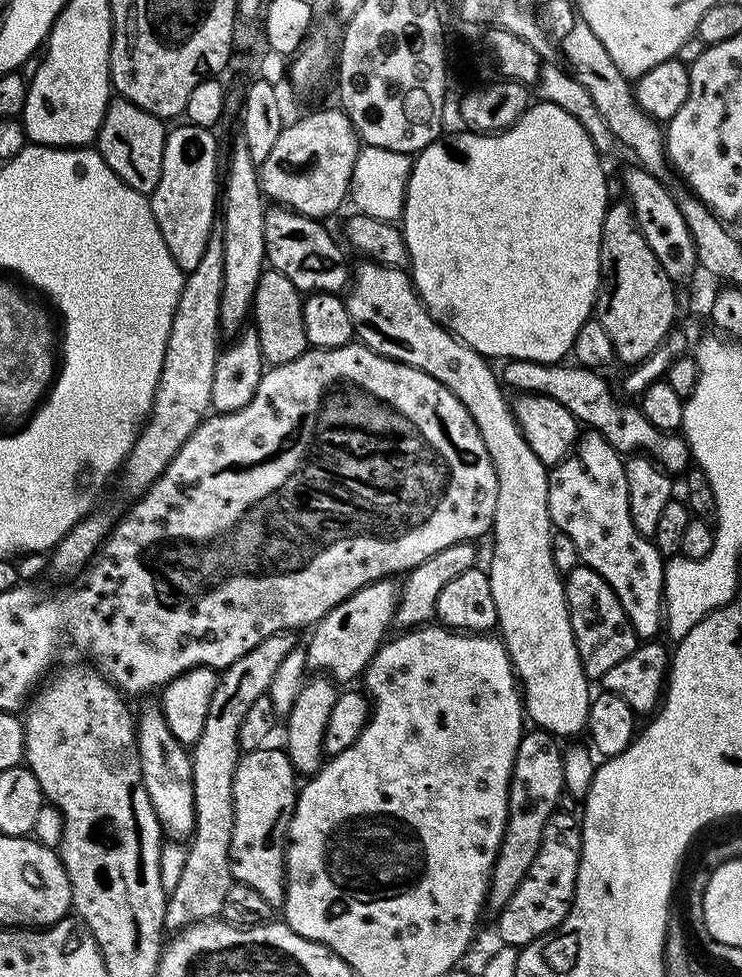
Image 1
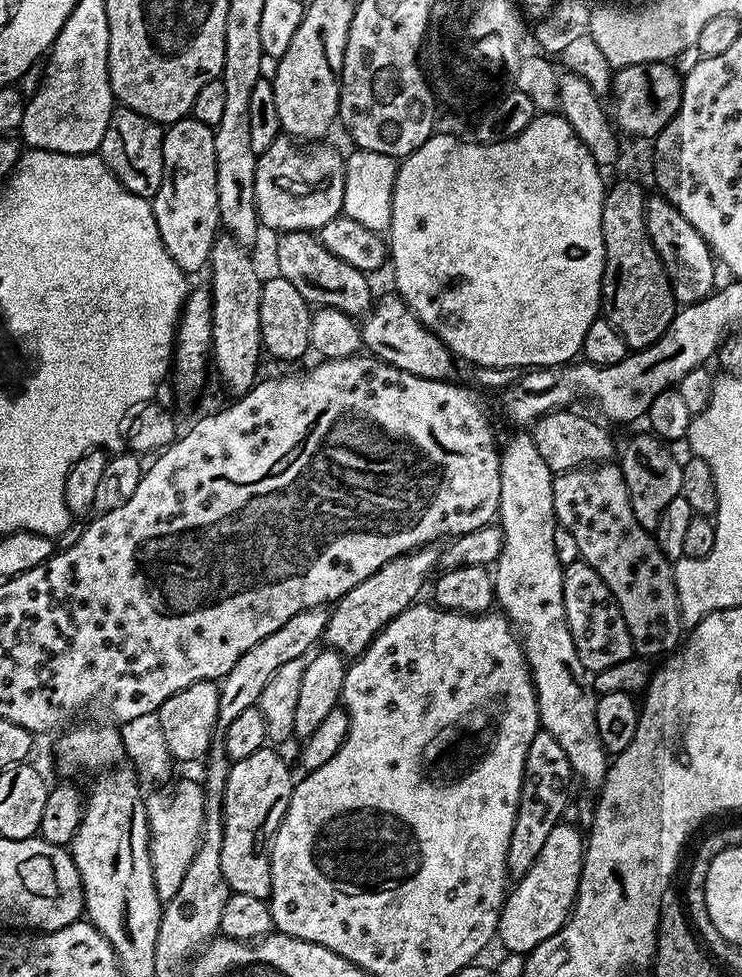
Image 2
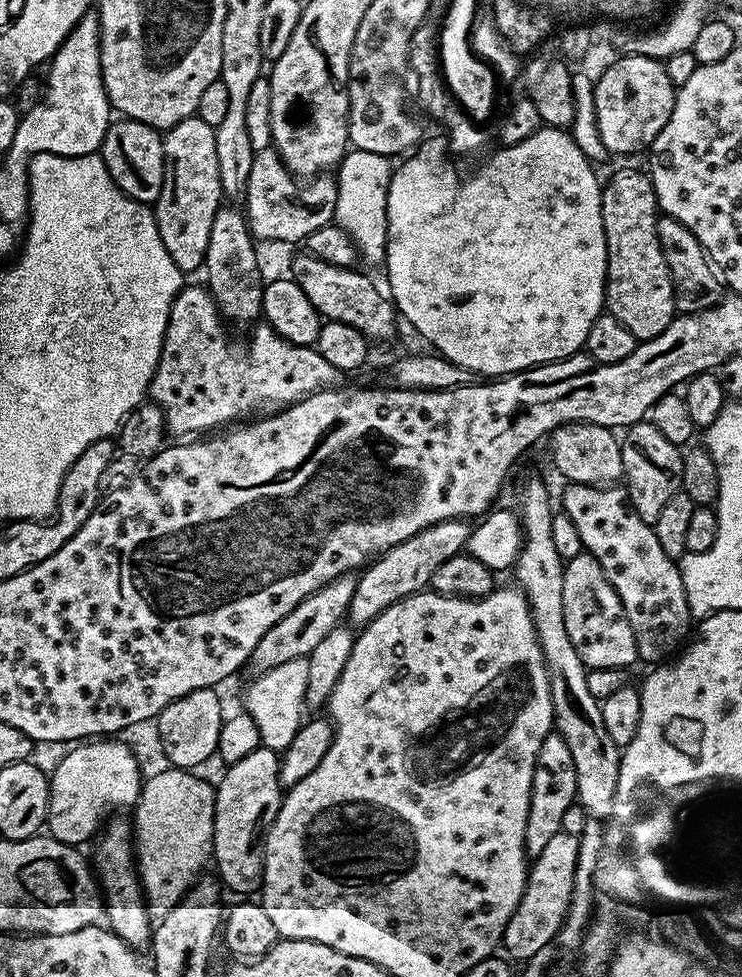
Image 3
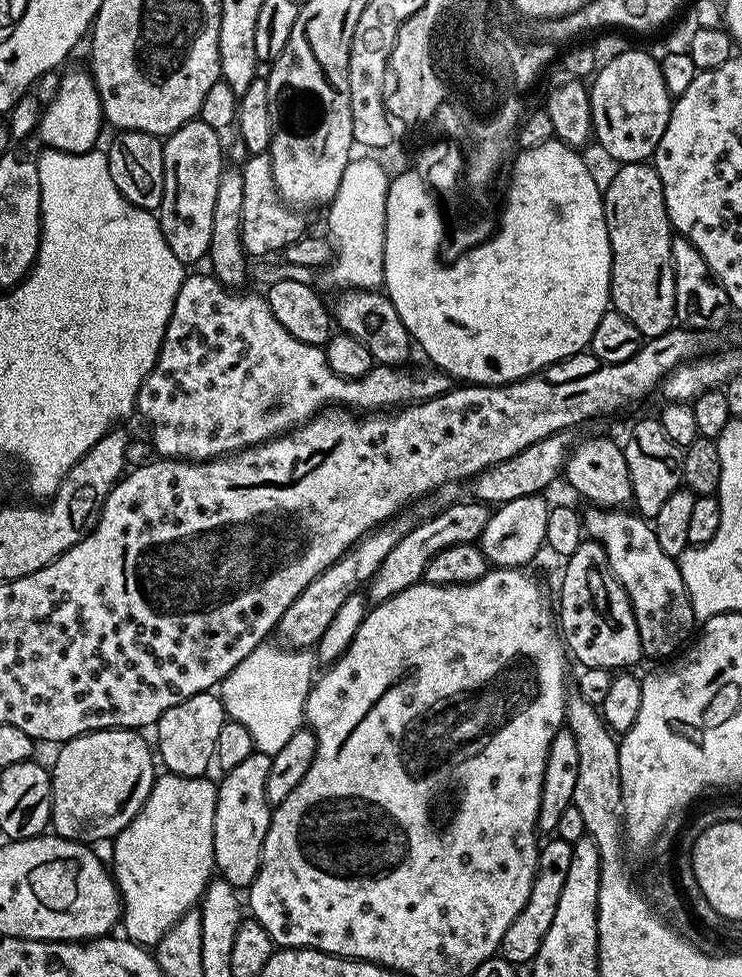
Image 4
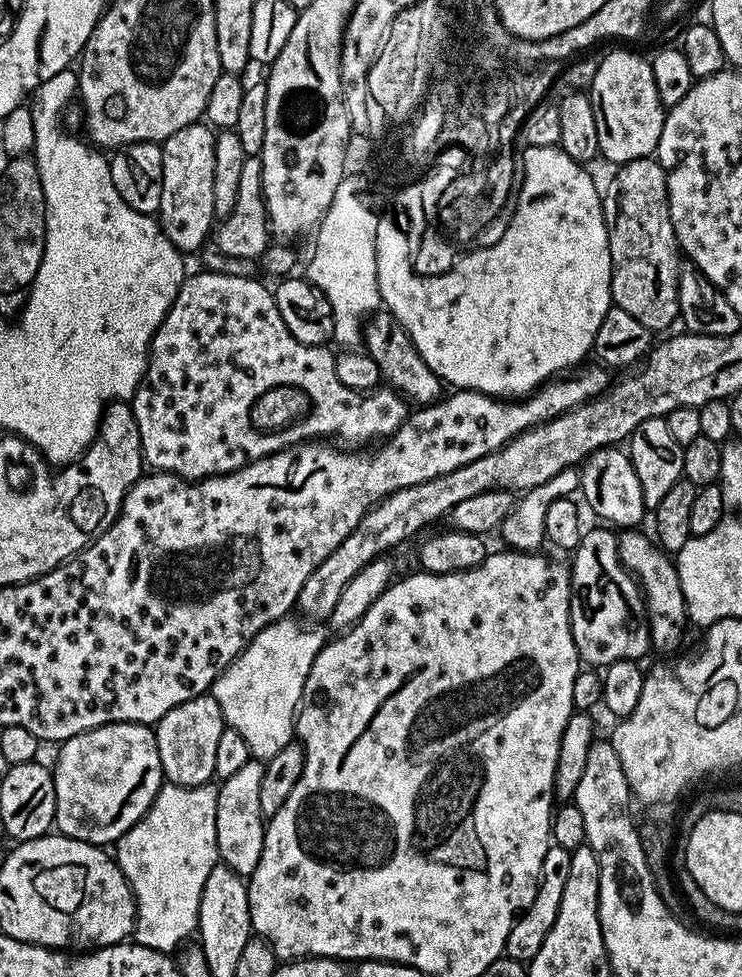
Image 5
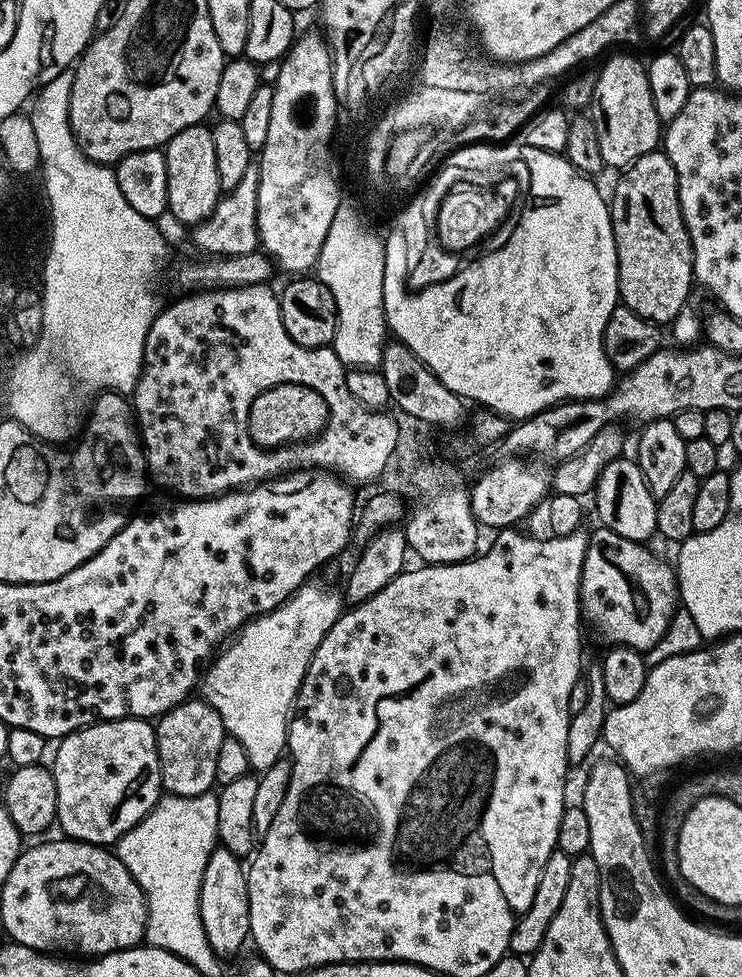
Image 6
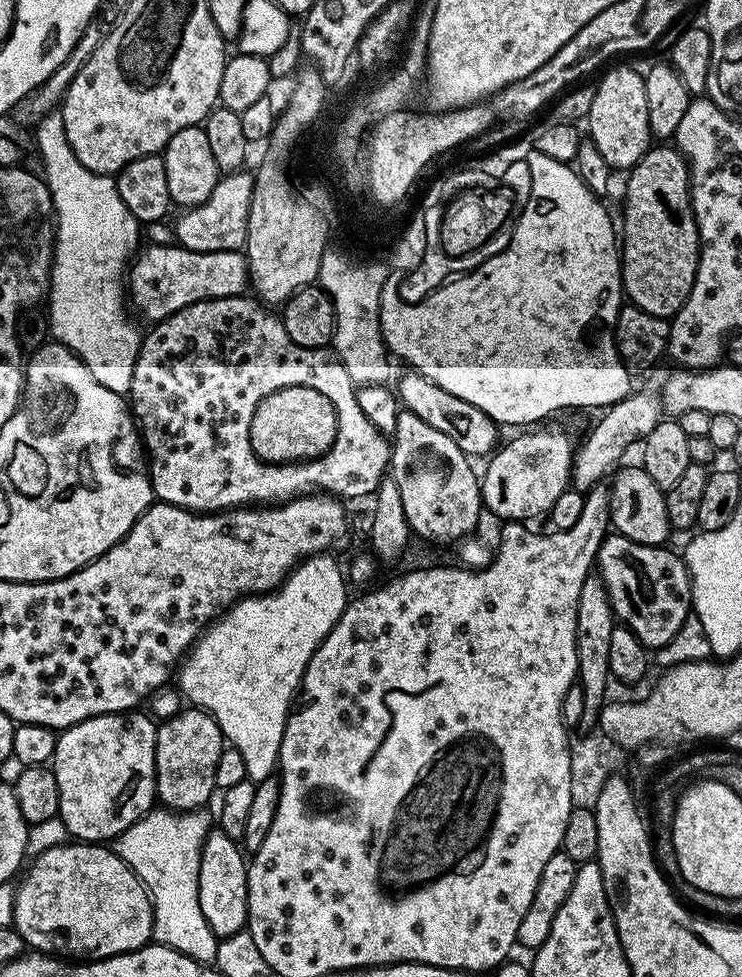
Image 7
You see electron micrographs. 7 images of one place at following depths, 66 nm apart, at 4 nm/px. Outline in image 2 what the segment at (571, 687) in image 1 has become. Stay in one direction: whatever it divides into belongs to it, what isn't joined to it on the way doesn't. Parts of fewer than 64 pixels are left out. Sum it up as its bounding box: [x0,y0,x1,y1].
[360,295,610,790]

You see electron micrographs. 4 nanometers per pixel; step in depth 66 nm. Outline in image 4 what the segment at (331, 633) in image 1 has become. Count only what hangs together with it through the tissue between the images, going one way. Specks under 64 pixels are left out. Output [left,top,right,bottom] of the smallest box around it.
[366,502,490,602]

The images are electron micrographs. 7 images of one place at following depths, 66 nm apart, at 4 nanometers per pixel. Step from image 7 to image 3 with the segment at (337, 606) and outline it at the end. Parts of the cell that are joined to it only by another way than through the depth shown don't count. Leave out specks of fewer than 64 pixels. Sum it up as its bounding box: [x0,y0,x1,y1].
[246,659,310,754]

